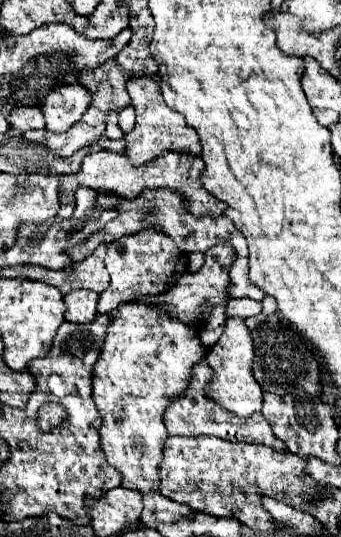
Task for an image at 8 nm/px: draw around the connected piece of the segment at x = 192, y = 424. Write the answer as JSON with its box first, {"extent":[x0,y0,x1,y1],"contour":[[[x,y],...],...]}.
{"extent":[164,357,288,451],"contour":[[[206,357],[200,359],[192,367],[192,375],[188,381],[188,387],[182,395],[176,395],[170,399],[170,405],[164,413],[164,425],[168,429],[168,435],[214,435],[228,441],[246,441],[246,443],[262,443],[272,447],[274,451],[288,451],[280,439],[270,429],[270,423],[264,419],[264,415],[254,413],[252,417],[236,417],[230,411],[224,411],[216,401],[206,397],[206,385],[212,379],[212,367],[208,365]]]}

